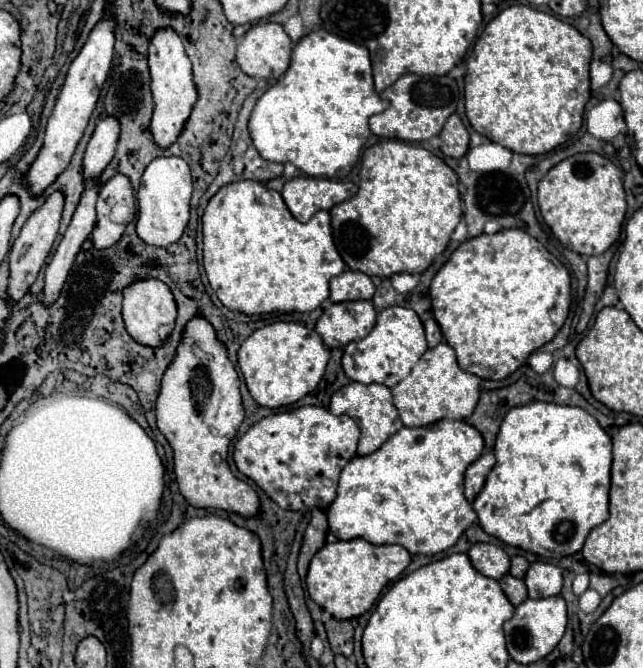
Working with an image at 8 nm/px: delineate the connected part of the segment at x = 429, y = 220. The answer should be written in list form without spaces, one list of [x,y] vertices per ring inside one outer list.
[[[386,140],[370,146],[362,154],[360,162],[360,188],[356,196],[336,204],[330,210],[334,244],[350,270],[364,272],[368,276],[390,278],[398,272],[422,274],[432,260],[444,252],[450,242],[450,234],[462,218],[462,200],[458,194],[458,176],[432,152],[400,142]]]

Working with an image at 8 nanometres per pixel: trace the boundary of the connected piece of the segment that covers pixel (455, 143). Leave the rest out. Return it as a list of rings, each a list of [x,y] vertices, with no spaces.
[[[452,114],[446,120],[446,124],[444,124],[442,132],[440,132],[440,138],[442,138],[440,150],[444,152],[444,156],[462,158],[468,152],[468,130],[462,124],[458,114]]]

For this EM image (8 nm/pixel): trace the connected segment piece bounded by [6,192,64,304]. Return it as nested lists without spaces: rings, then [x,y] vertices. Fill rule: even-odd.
[[[54,192],[52,196],[48,196],[48,200],[44,202],[44,206],[40,210],[36,210],[24,224],[20,236],[14,240],[8,260],[10,260],[10,278],[8,278],[8,300],[10,304],[20,302],[30,286],[34,284],[40,268],[44,266],[46,256],[50,254],[50,248],[58,236],[58,224],[60,224],[60,216],[62,216],[62,204],[64,204],[64,196],[60,192]]]

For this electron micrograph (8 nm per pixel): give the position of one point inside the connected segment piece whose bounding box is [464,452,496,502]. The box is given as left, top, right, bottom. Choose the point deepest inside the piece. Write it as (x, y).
(477, 471)

